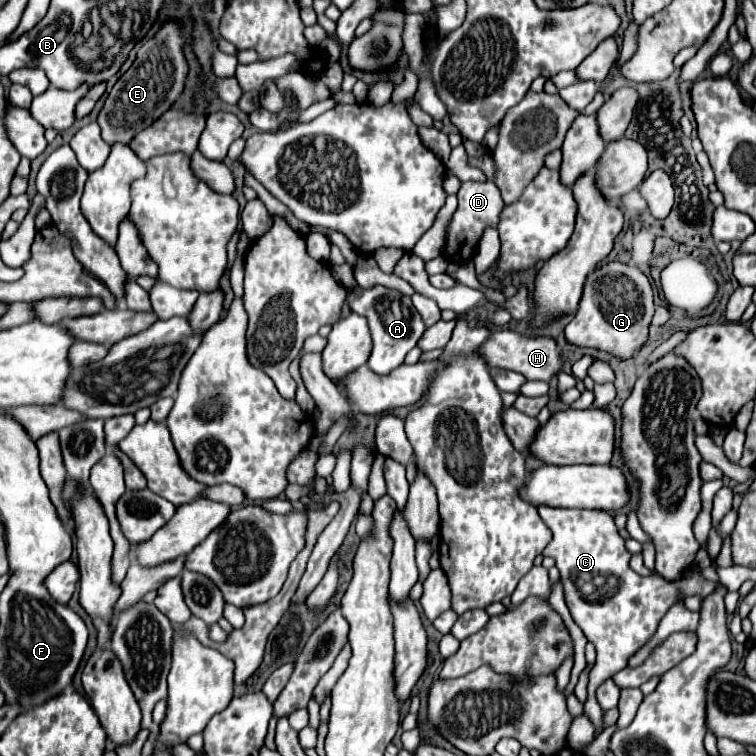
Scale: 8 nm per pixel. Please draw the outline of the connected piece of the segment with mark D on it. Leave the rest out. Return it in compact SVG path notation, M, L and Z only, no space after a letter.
M466 181L466 183L462 183L462 187L458 191L458 209L452 217L450 227L448 227L448 239L450 241L444 249L444 257L452 263L462 263L462 261L470 259L474 249L476 249L476 243L482 237L482 231L488 225L492 225L492 227L498 225L498 215L500 215L502 207L504 207L504 203L502 203L500 191L492 181Z

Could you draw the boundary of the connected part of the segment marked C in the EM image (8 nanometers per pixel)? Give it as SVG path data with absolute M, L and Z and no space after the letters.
M542 505L538 507L538 513L552 531L552 541L542 555L556 559L572 619L584 631L588 641L594 643L598 653L596 665L588 675L588 701L584 703L584 713L590 715L598 737L604 731L604 709L594 697L596 689L606 679L614 677L614 673L622 671L628 665L628 659L652 639L662 615L666 615L666 611L678 603L678 599L695 595L706 597L714 591L716 583L702 581L700 571L696 571L689 579L674 583L654 573L650 577L640 577L630 567L632 553L626 549L624 539L614 523L614 515L608 511Z

